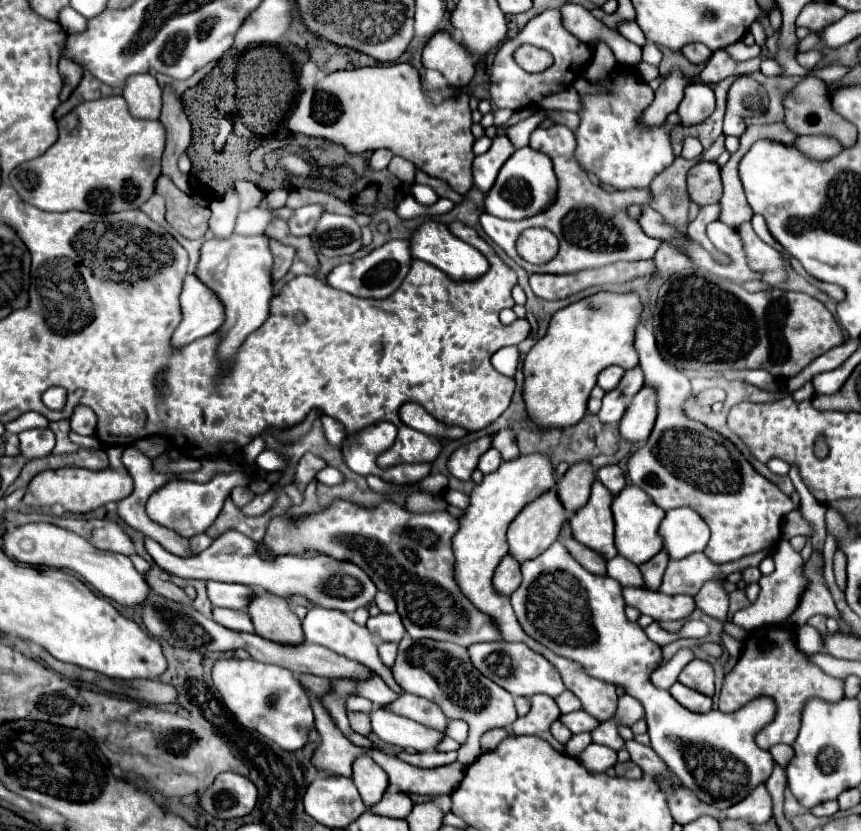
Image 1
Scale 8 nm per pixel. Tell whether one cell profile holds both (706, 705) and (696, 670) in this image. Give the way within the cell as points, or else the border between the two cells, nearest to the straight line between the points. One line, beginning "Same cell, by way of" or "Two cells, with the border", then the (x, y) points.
Two cells, with the border (678, 682), (683, 683), (683, 685), (686, 685), (691, 689), (695, 689), (695, 691), (700, 691), (705, 695), (711, 696)

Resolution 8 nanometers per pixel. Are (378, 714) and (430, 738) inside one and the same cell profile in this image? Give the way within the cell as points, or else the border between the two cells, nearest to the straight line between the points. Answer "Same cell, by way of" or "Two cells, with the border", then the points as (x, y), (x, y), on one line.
Same cell, by way of (401, 732)

